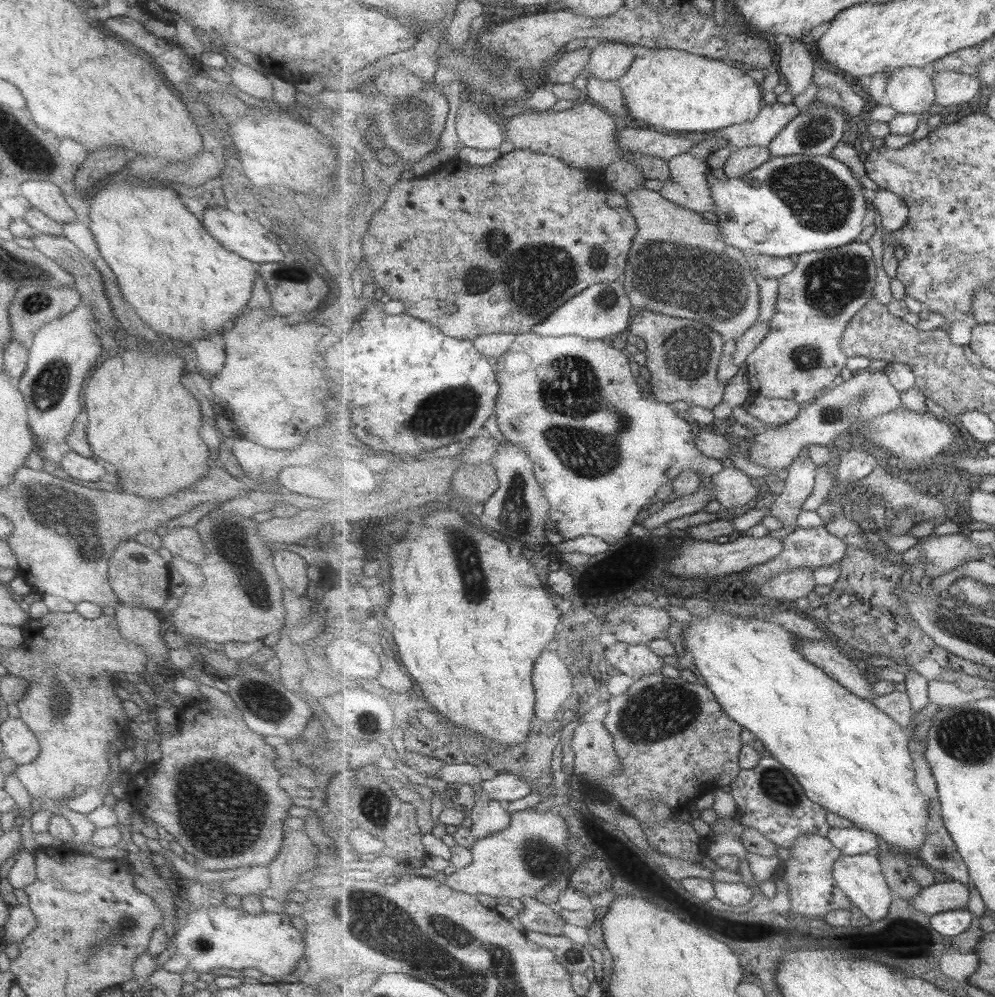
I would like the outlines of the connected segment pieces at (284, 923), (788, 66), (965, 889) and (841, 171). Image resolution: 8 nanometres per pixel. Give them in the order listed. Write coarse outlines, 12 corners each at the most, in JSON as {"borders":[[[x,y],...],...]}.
{"borders":[[[199,908],[161,969],[294,974],[306,939],[285,913]],[[783,38],[780,71],[793,97],[813,83],[817,64],[802,38]],[[943,879],[910,903],[932,916],[967,910],[969,885]],[[829,156],[707,167],[727,243],[753,258],[853,244],[867,198]]]}

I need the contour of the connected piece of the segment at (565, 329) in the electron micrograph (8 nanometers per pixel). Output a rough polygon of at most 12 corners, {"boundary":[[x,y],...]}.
{"boundary":[[624,283],[590,286],[532,332],[603,340],[635,308]]}

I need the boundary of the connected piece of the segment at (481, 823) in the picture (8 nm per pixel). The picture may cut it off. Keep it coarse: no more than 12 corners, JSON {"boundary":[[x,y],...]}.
{"boundary":[[477,798],[468,812],[475,841],[511,824],[500,801]]}

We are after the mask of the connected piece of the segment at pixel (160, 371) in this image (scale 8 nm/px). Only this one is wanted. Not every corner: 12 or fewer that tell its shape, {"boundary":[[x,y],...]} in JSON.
{"boundary":[[121,352],[83,388],[86,439],[151,500],[213,465],[173,354]]}

